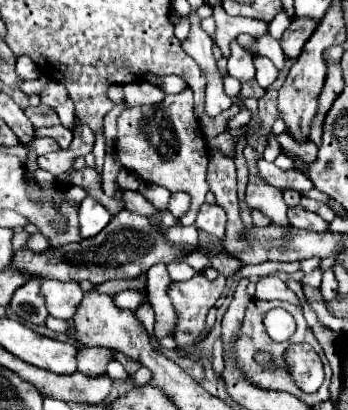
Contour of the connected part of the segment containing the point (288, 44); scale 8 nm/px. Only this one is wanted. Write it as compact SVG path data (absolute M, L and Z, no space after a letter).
M299 17L289 25L289 29L283 33L283 39L281 39L281 47L289 59L299 57L305 41L315 31L315 25L319 25L319 21L309 19L309 17Z

